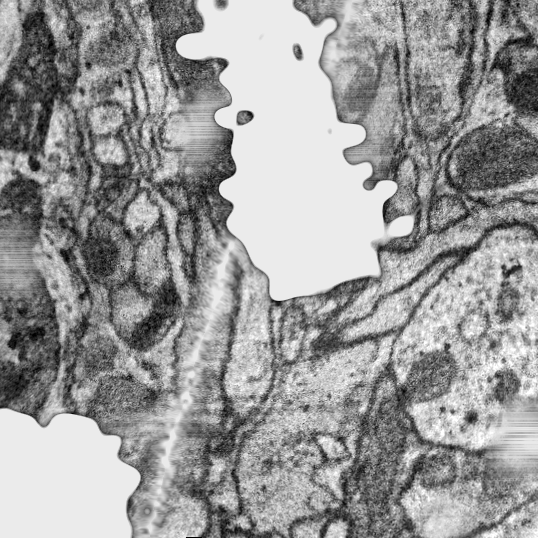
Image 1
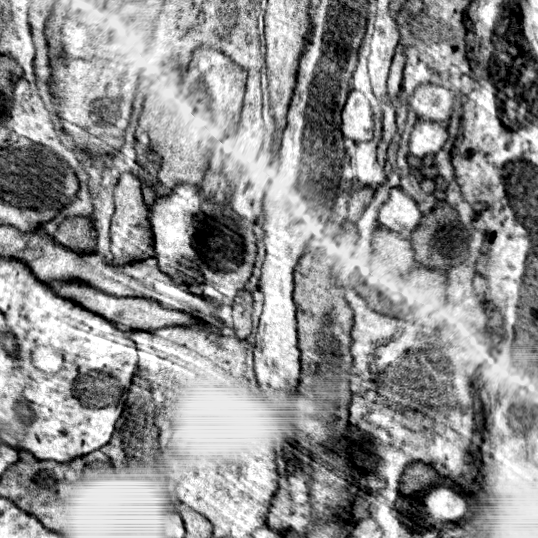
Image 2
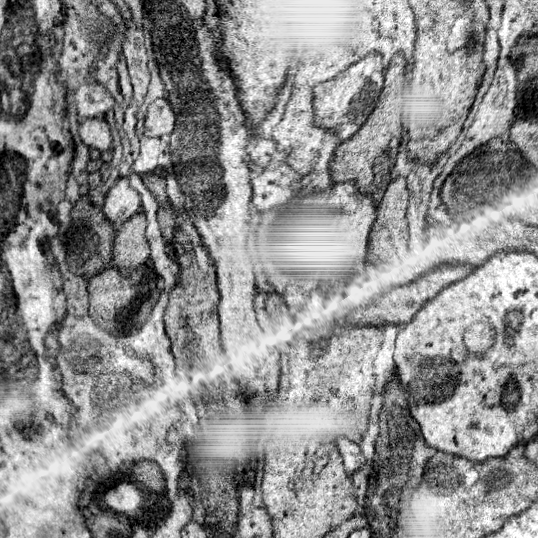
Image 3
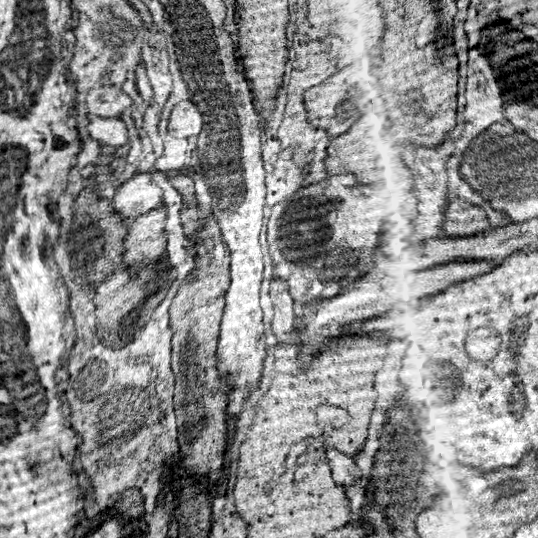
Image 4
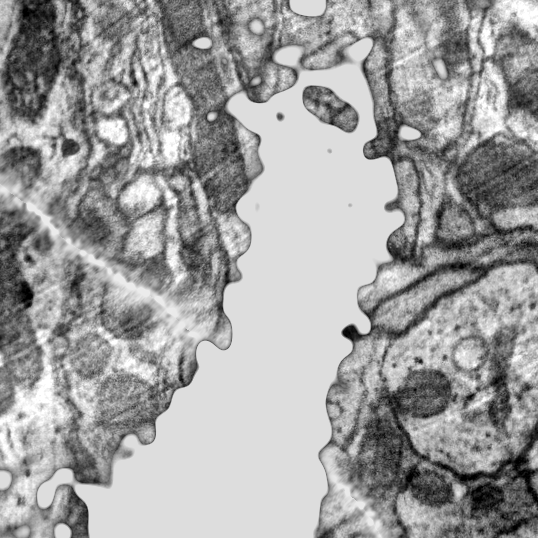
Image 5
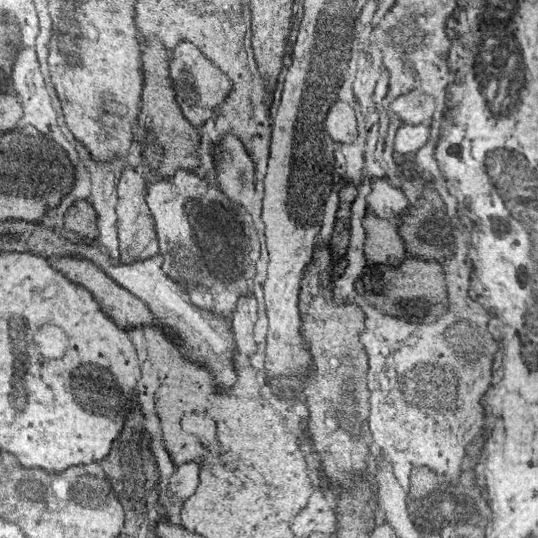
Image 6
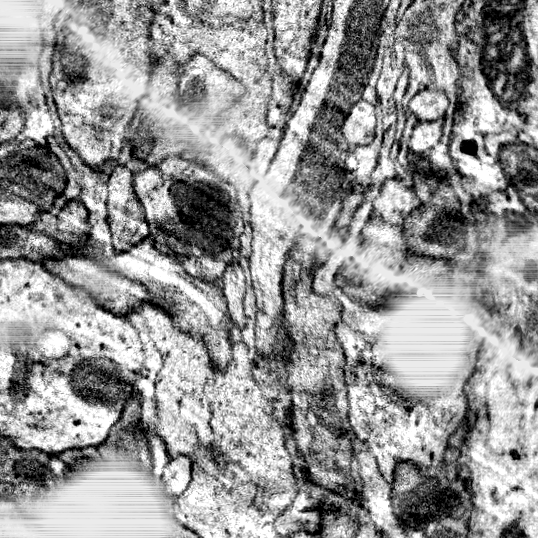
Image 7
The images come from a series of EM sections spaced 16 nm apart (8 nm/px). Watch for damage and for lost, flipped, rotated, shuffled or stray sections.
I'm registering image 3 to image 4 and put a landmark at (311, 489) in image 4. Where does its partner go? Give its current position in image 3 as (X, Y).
(327, 481)

